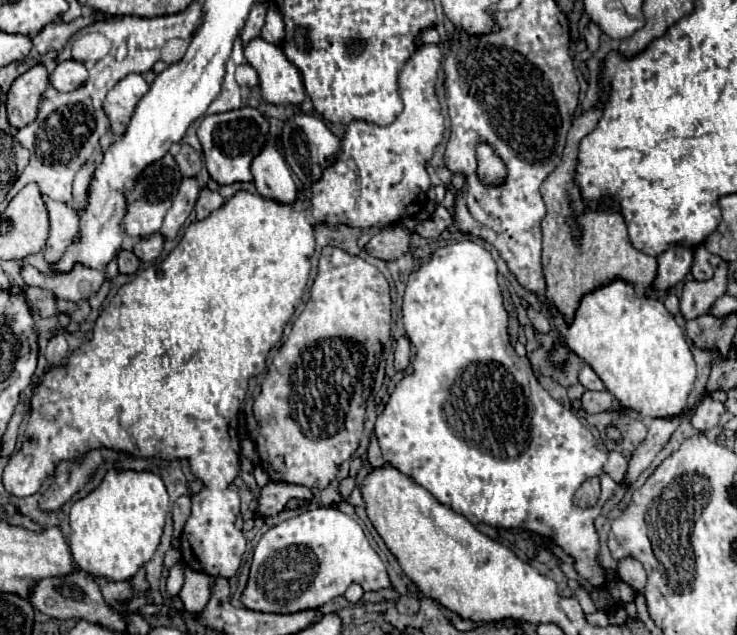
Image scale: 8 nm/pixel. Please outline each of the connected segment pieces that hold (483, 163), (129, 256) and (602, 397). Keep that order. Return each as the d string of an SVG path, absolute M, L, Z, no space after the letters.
M479 145L477 147L477 159L479 159L477 173L479 173L479 177L483 181L487 181L487 183L499 183L499 181L505 179L505 165L493 153L493 149L489 145Z
M119 251L117 263L119 263L119 273L125 275L133 275L139 269L139 259L133 251Z
M585 391L581 397L581 407L587 413L607 411L613 405L613 397L609 391Z

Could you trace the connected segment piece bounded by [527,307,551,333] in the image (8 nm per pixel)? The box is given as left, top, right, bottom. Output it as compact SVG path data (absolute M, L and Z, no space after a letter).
M527 307L527 313L529 313L529 319L533 321L533 327L539 331L539 333L549 333L551 331L551 321L549 321L549 315L541 315L539 311L533 311Z

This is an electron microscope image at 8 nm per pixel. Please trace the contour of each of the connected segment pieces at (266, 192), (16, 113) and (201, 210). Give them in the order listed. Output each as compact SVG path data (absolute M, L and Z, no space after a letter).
M265 145L265 149L253 159L251 173L261 197L285 205L291 205L297 199L297 187L291 171L273 145Z
M43 65L31 67L27 73L17 77L9 89L7 115L15 129L21 129L35 121L39 113L41 95L49 85L49 73Z
M203 189L199 199L197 199L197 205L195 205L195 211L197 211L197 221L203 221L205 217L209 217L209 213L213 213L215 209L219 209L223 205L223 197L215 191L209 191L209 189Z

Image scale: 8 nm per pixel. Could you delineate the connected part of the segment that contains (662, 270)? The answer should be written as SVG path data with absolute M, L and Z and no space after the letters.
M685 243L669 245L669 249L657 257L659 271L657 271L653 287L655 289L669 289L675 283L683 281L685 275L691 271L693 253L695 253L695 249Z

